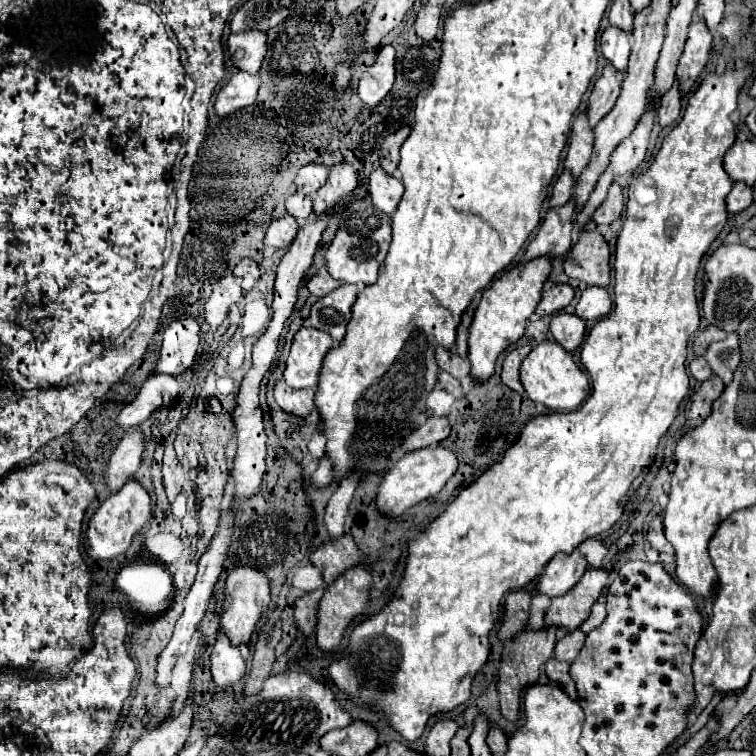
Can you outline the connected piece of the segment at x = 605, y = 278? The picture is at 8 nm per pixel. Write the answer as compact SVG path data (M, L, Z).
M596 230L582 232L578 236L578 240L572 244L572 254L564 260L564 272L572 280L580 280L588 286L606 288L610 284L610 248L608 248L604 236Z

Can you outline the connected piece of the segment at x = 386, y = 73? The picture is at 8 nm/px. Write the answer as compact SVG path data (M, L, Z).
M390 44L380 48L374 66L370 66L362 74L358 84L358 96L364 104L376 106L392 90L392 84L396 78L394 64L396 64L396 50Z

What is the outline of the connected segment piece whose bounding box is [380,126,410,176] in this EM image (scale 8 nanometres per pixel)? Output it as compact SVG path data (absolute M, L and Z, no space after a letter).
M404 126L404 128L400 128L396 134L392 134L392 136L388 136L386 140L384 140L384 144L382 144L382 148L380 148L380 166L382 166L382 170L386 172L386 174L394 174L396 172L396 168L398 168L398 160L400 160L400 148L402 148L402 144L404 144L404 140L408 138L408 134L410 134L410 128L408 126Z

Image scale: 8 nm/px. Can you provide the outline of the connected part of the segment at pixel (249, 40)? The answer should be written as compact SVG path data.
M258 28L230 34L226 40L228 52L232 54L232 62L240 70L246 70L252 74L256 74L264 62L264 56L268 50L266 42L268 42L268 34Z

